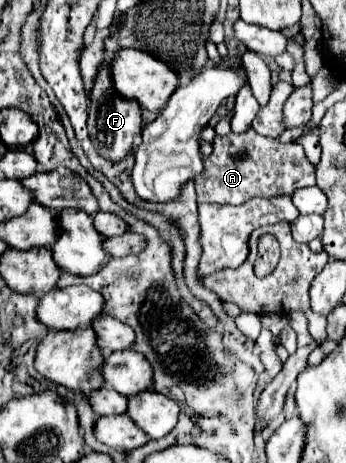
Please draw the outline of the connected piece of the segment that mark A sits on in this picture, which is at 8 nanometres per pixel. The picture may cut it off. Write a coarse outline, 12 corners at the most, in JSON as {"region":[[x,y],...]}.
{"region":[[252,126],[216,134],[198,204],[244,204],[316,184],[296,142]]}

